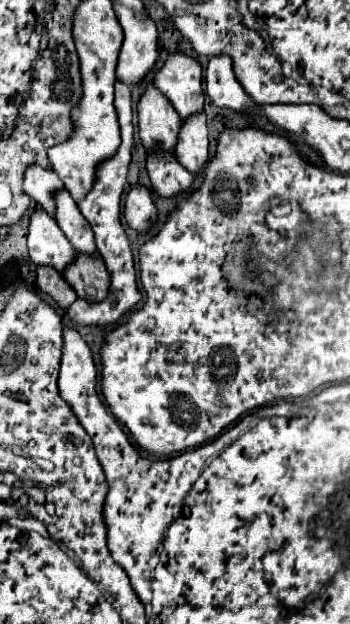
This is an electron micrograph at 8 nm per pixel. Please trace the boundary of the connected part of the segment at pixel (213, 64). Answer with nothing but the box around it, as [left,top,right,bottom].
[205,55,249,111]

